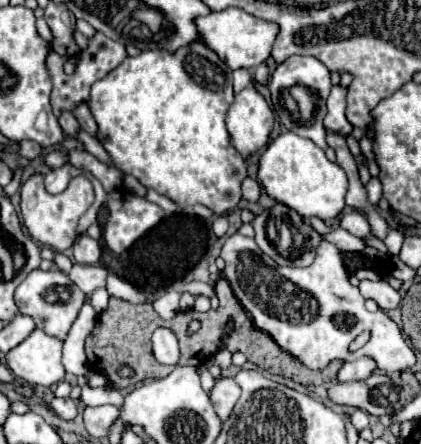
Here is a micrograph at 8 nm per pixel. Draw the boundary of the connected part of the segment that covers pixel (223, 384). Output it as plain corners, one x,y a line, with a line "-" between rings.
232,377
216,379
216,383
214,383
212,391
210,391
210,401
212,401
214,411
218,413
218,417
222,421
228,419
228,415
234,409
238,397
240,397
240,387
236,385
236,381

